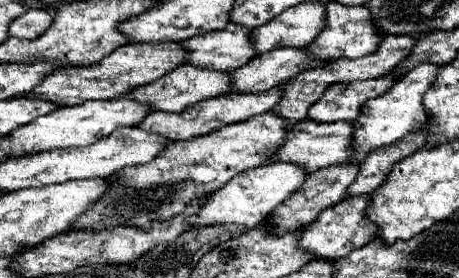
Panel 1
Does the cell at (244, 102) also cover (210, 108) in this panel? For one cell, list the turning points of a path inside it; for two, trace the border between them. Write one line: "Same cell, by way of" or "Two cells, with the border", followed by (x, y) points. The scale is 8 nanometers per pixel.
Same cell, by way of (227, 116)

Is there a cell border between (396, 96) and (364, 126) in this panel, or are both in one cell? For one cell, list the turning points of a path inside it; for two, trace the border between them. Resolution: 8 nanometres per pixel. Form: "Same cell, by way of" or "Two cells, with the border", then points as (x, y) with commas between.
Same cell, by way of (403, 96), (399, 108)

